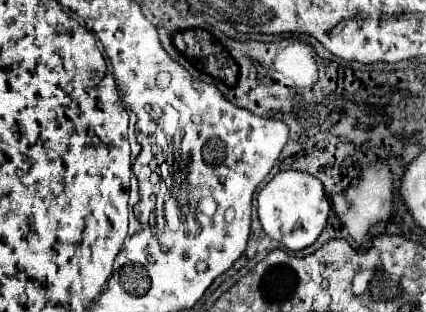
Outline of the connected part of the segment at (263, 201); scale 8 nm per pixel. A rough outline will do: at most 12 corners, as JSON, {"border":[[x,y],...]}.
{"border":[[279,171],[257,195],[263,231],[293,251],[325,229],[317,177]]}

